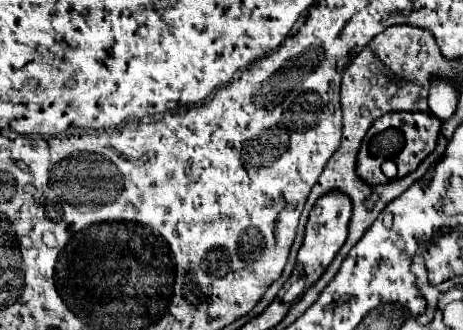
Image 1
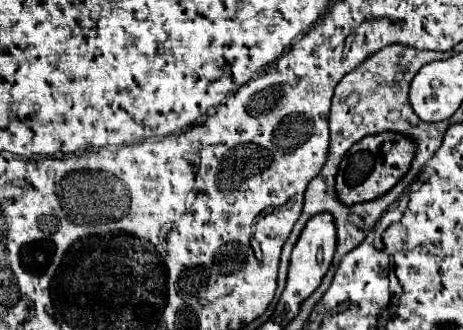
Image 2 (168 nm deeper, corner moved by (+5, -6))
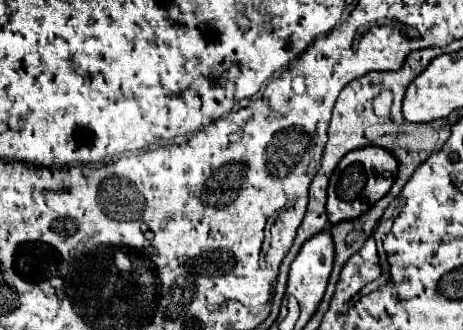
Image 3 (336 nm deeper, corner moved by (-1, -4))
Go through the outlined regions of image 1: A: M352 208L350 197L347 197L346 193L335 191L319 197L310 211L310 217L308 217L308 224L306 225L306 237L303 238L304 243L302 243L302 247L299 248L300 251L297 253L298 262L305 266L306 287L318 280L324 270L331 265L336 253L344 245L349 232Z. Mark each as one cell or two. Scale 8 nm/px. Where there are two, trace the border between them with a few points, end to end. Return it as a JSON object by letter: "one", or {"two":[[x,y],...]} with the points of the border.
{"A":"one"}

